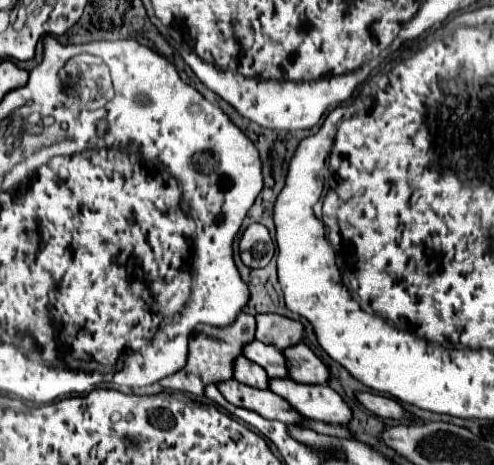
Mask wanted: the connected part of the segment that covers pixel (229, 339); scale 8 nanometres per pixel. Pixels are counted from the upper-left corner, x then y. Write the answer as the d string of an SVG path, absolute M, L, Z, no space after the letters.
M241 313L237 317L237 321L227 329L215 329L215 327L207 327L207 325L201 327L199 325L195 329L191 341L189 341L189 361L187 361L187 365L181 371L161 379L159 383L165 389L193 393L193 395L201 397L207 385L233 379L233 363L239 355L243 355L243 347L247 343L251 343L253 339L255 339L255 317L247 315L247 313Z

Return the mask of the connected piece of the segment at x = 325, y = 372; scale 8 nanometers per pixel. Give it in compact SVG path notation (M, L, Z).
M297 343L295 347L289 347L283 353L287 357L289 377L293 381L309 385L321 385L329 381L329 367L305 343Z

